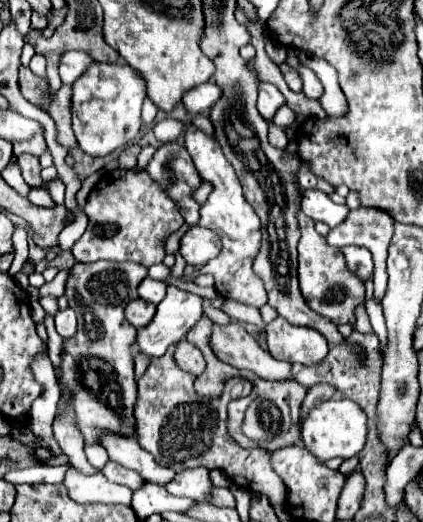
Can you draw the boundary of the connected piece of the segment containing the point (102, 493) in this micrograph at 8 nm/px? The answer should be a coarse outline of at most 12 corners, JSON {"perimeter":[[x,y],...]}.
{"perimeter":[[69,468],[63,482],[79,504],[131,504],[131,490],[103,472]]}

